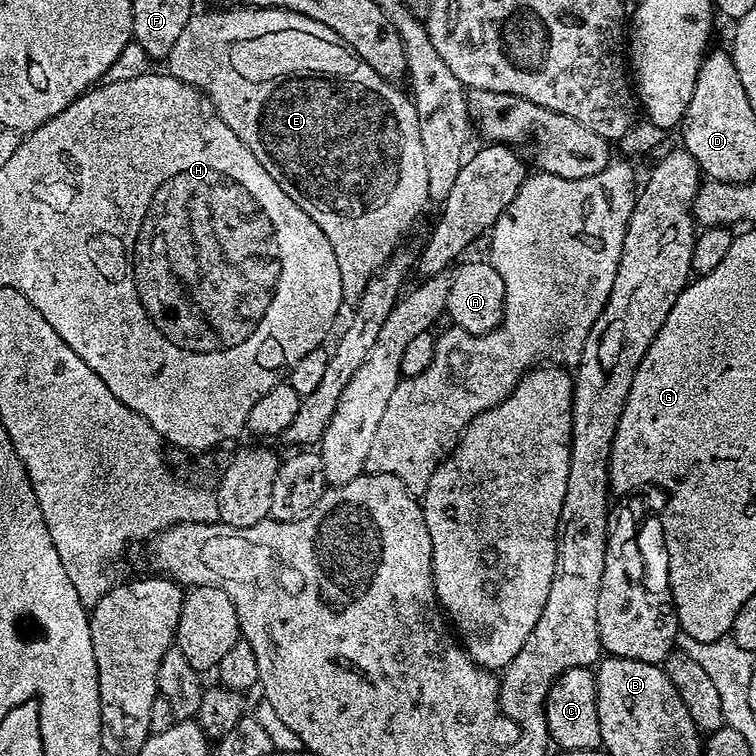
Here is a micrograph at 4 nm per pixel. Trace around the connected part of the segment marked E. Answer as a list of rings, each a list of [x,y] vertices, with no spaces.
[[[244,6],[234,9],[233,12],[197,11],[190,18],[190,22],[186,22],[182,34],[178,34],[178,42],[174,42],[174,50],[170,50],[166,61],[166,72],[167,75],[178,78],[204,93],[222,118],[222,122],[226,122],[226,126],[230,126],[230,130],[234,130],[234,134],[242,138],[242,142],[254,154],[254,158],[258,158],[258,162],[266,166],[266,174],[270,174],[270,178],[274,178],[274,182],[278,182],[278,186],[282,186],[282,190],[286,190],[286,194],[290,194],[290,198],[294,198],[294,202],[298,202],[298,206],[302,206],[302,210],[306,210],[306,214],[310,214],[310,218],[318,222],[322,234],[326,234],[334,250],[334,258],[338,258],[338,274],[342,274],[344,304],[356,305],[370,278],[387,264],[392,253],[397,251],[399,244],[396,243],[419,218],[424,204],[429,203],[425,151],[419,133],[418,114],[409,93],[399,92],[396,89],[399,87],[393,81],[384,80],[355,50],[348,47],[334,30],[330,30],[322,22],[276,8]]]

